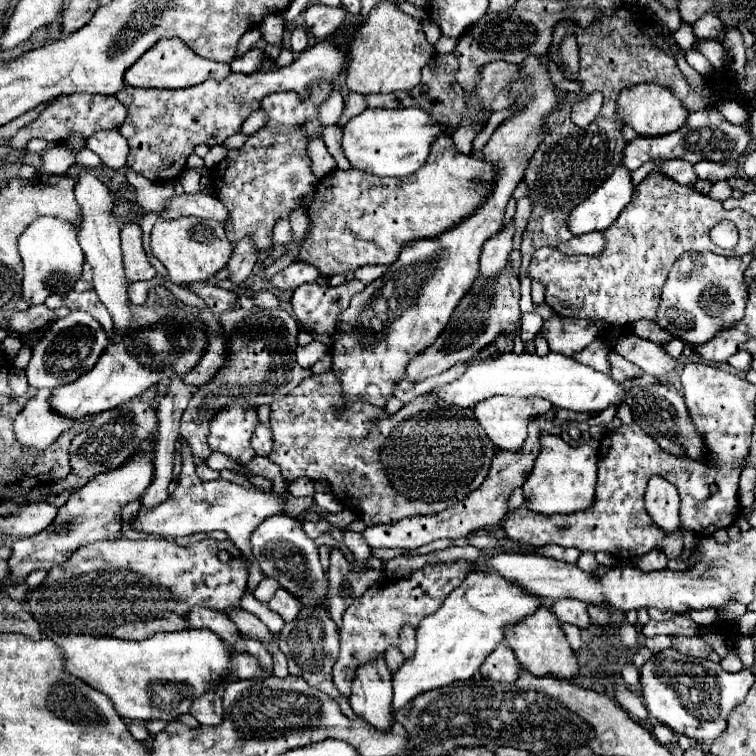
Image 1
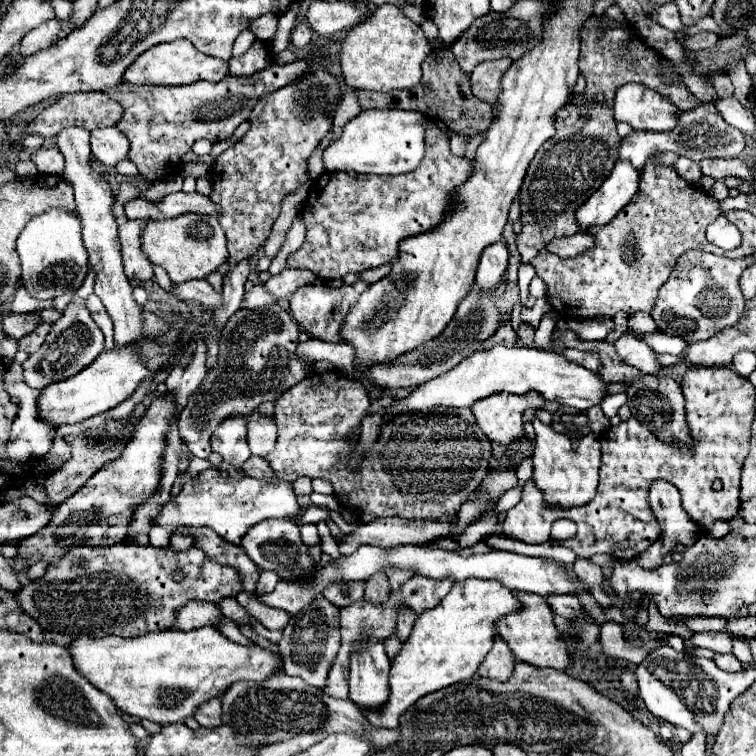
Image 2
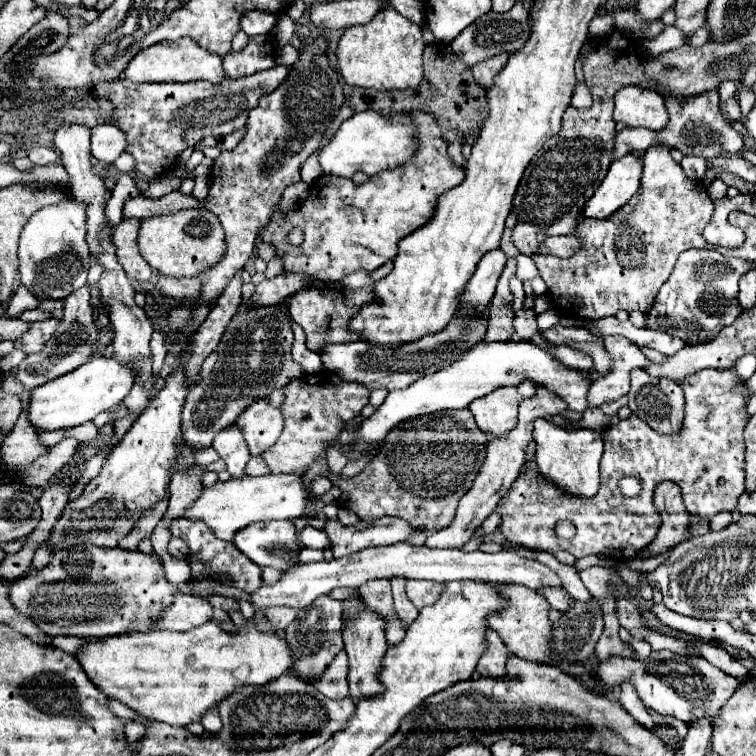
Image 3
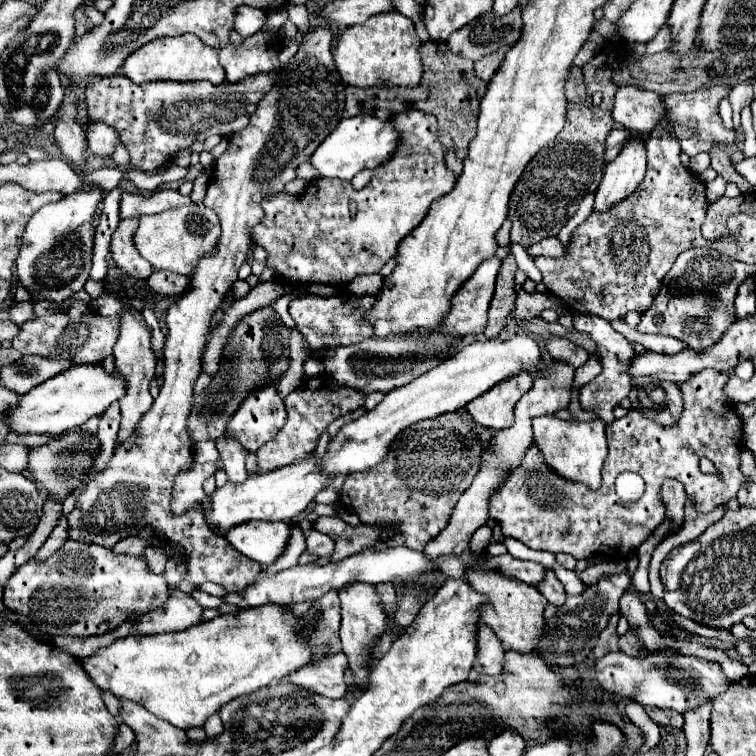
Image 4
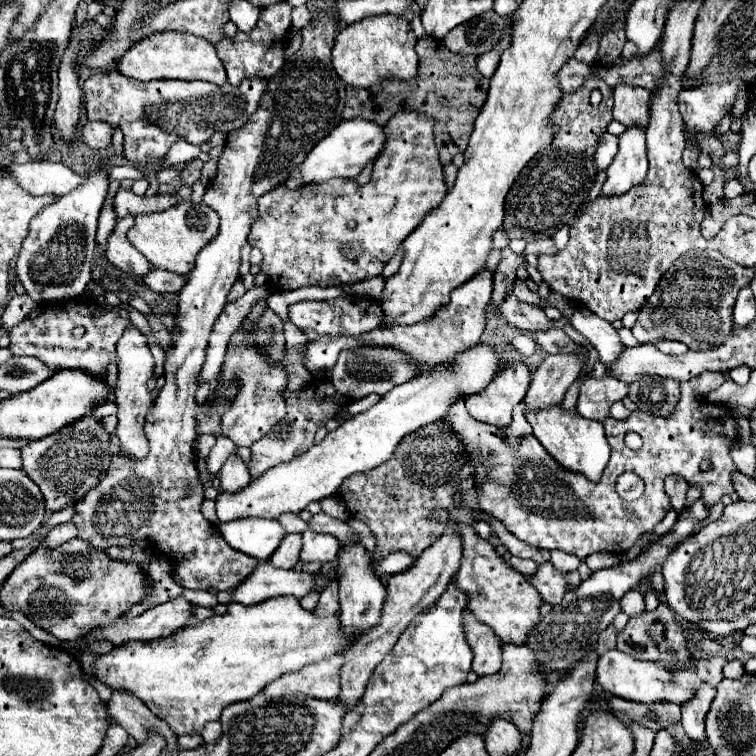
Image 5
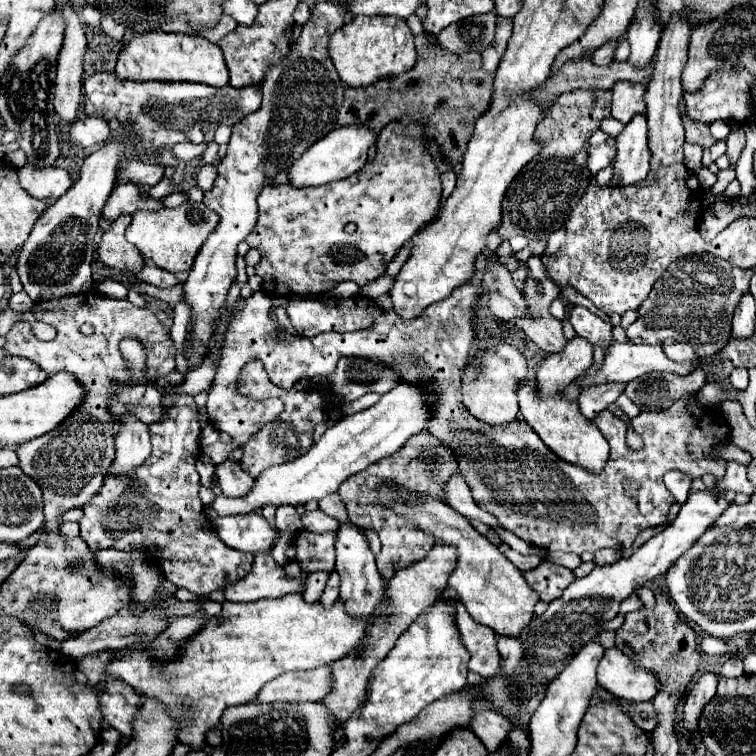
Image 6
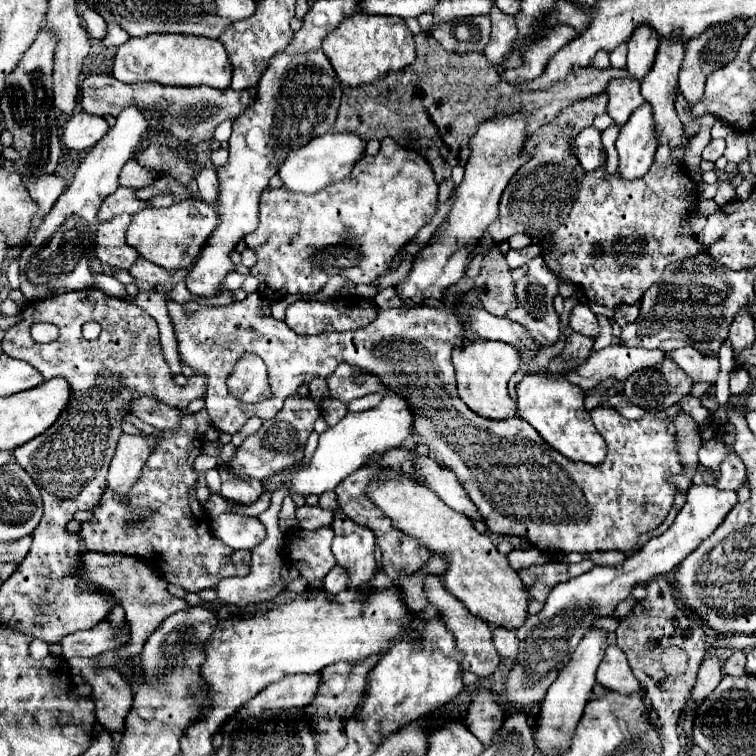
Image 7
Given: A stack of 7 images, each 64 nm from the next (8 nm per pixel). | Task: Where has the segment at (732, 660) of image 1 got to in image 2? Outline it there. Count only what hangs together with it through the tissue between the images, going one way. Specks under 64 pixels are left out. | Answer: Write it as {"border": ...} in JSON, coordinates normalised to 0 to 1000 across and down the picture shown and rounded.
{"border":[[[947,865],[944,876],[950,884],[955,884],[960,889],[979,889],[981,886],[981,878],[976,876],[976,870],[971,865]]]}

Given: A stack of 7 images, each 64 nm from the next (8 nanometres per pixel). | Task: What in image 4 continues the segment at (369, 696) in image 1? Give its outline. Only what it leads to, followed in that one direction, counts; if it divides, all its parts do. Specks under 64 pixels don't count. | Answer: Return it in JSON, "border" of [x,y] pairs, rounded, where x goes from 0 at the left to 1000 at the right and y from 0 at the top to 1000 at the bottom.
{"border":[[[463,772],[460,778],[450,780],[450,796],[452,796],[450,844],[452,844],[452,860],[463,873],[466,905],[471,905],[468,907],[471,913],[484,913],[489,907],[489,884],[495,878],[492,862],[497,857],[500,844],[508,839],[511,815],[503,802],[503,788],[497,778],[489,772]]]}

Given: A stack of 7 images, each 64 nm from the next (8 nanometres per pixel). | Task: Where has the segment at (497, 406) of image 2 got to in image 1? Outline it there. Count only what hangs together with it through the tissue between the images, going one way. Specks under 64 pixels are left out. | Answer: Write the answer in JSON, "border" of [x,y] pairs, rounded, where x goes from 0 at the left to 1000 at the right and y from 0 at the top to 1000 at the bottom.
{"border":[[[651,524],[646,529],[638,529],[635,534],[630,534],[627,540],[627,550],[630,556],[638,561],[638,566],[643,569],[646,579],[661,593],[661,595],[672,595],[672,598],[688,598],[696,577],[698,577],[698,558],[701,553],[709,553],[720,545],[725,545],[730,540],[730,534],[720,526],[680,526],[680,524]]]}

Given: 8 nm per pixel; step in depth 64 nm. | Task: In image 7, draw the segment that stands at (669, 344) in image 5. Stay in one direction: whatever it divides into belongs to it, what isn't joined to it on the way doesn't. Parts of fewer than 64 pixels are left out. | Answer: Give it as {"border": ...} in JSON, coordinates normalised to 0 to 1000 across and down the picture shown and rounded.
{"border":[[[915,458],[894,460],[884,466],[884,471],[897,481],[910,497],[915,497],[921,505],[939,505],[944,508],[952,492],[952,481],[946,471],[935,472]]]}

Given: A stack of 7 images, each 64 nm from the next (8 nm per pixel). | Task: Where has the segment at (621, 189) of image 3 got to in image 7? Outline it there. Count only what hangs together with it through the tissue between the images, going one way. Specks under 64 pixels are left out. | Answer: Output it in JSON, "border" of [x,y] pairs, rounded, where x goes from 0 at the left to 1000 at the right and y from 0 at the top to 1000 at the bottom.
{"border":[[[852,138],[836,148],[815,183],[815,198],[820,206],[817,230],[825,238],[849,235],[862,220],[868,193],[870,185],[862,164],[862,143],[860,138]]]}

